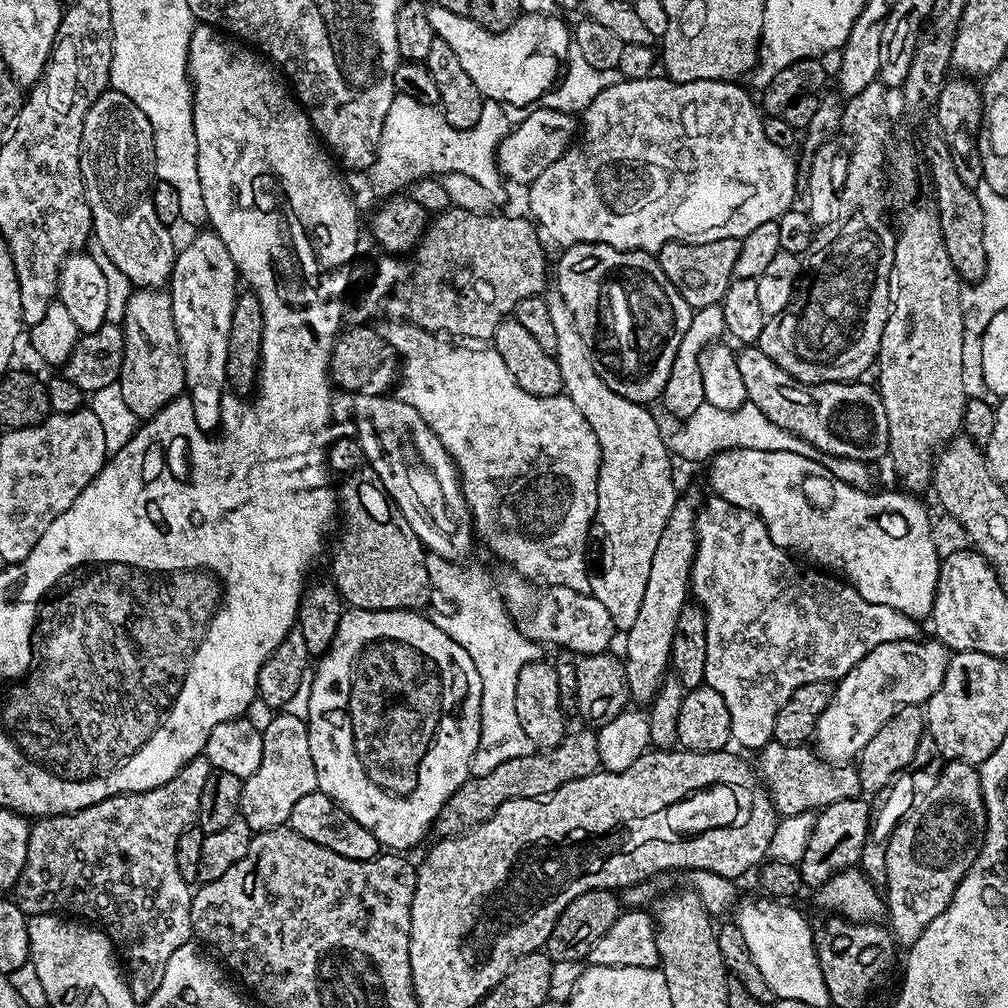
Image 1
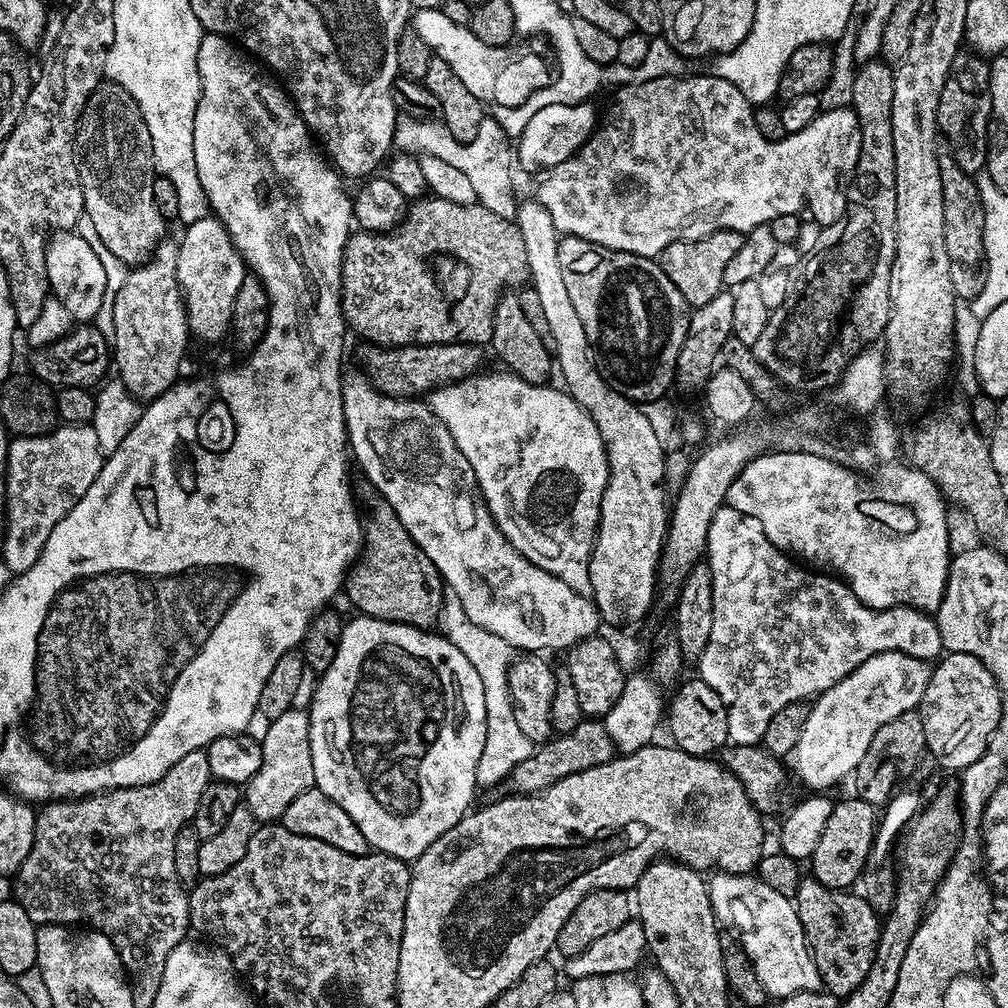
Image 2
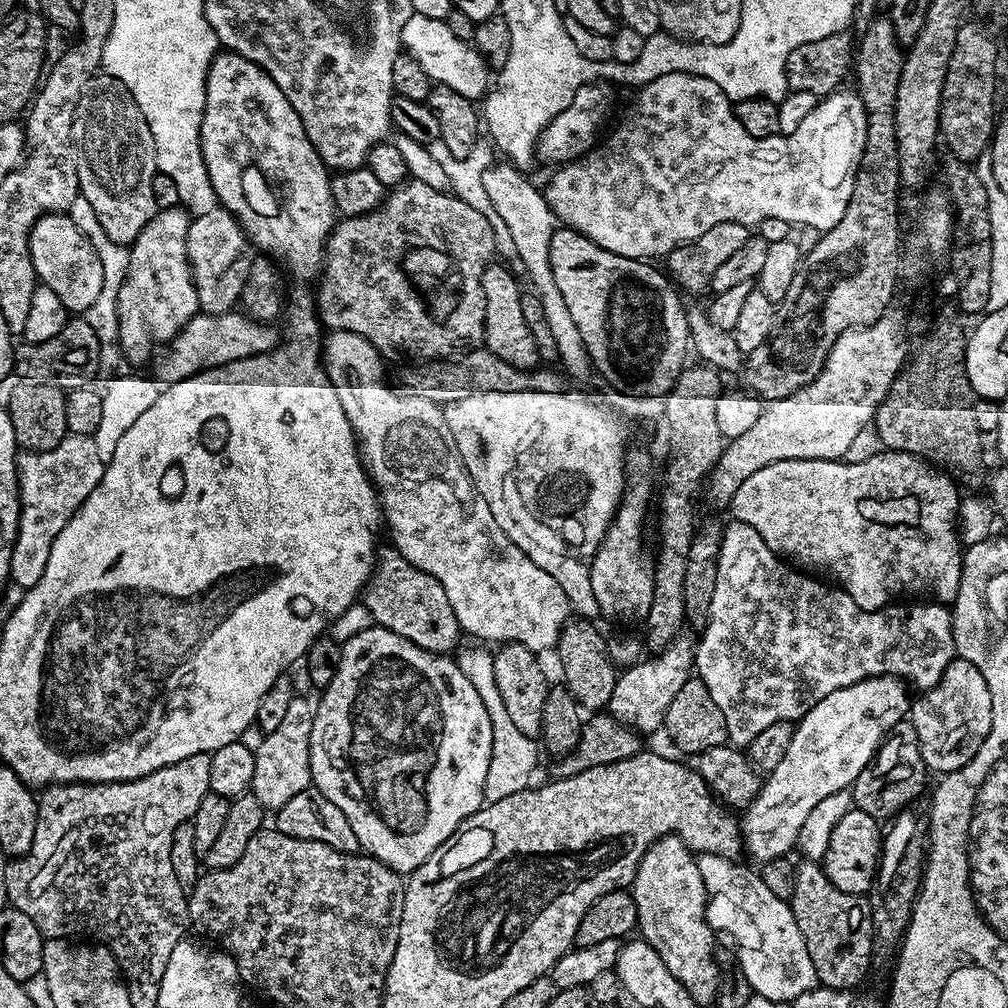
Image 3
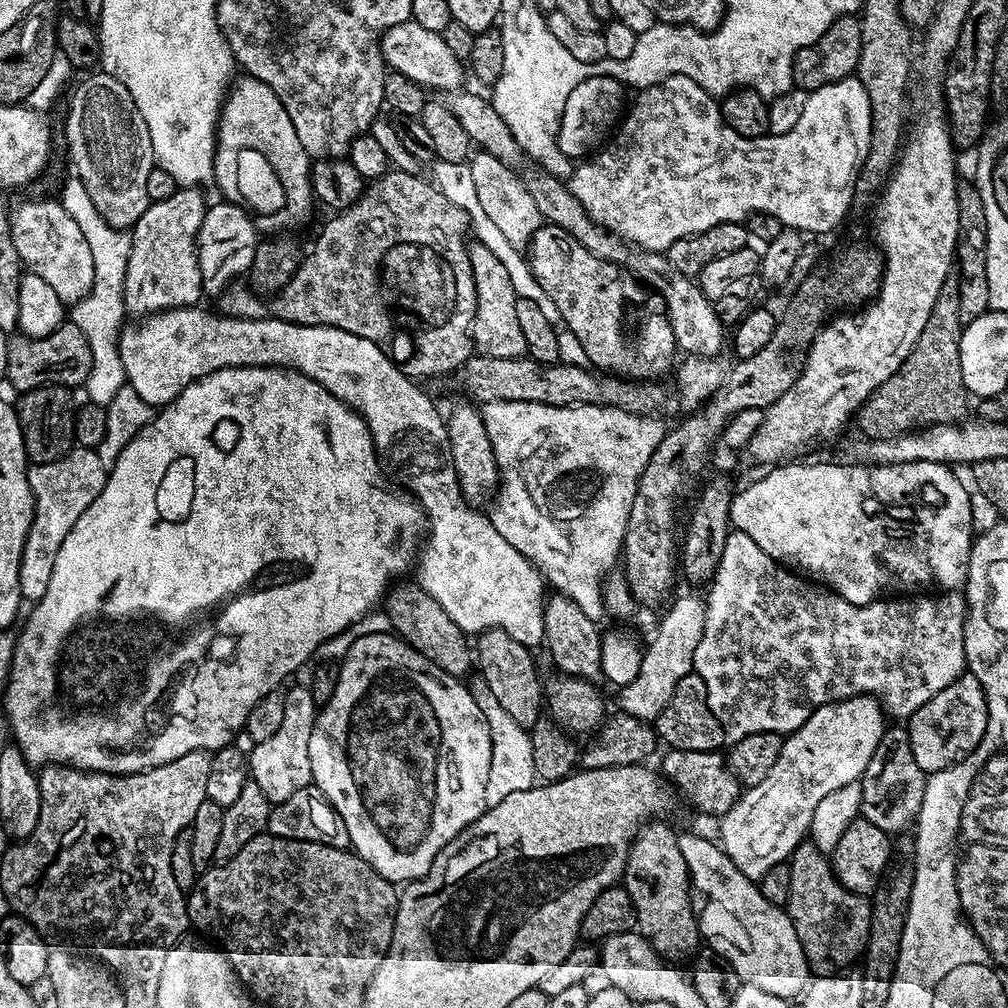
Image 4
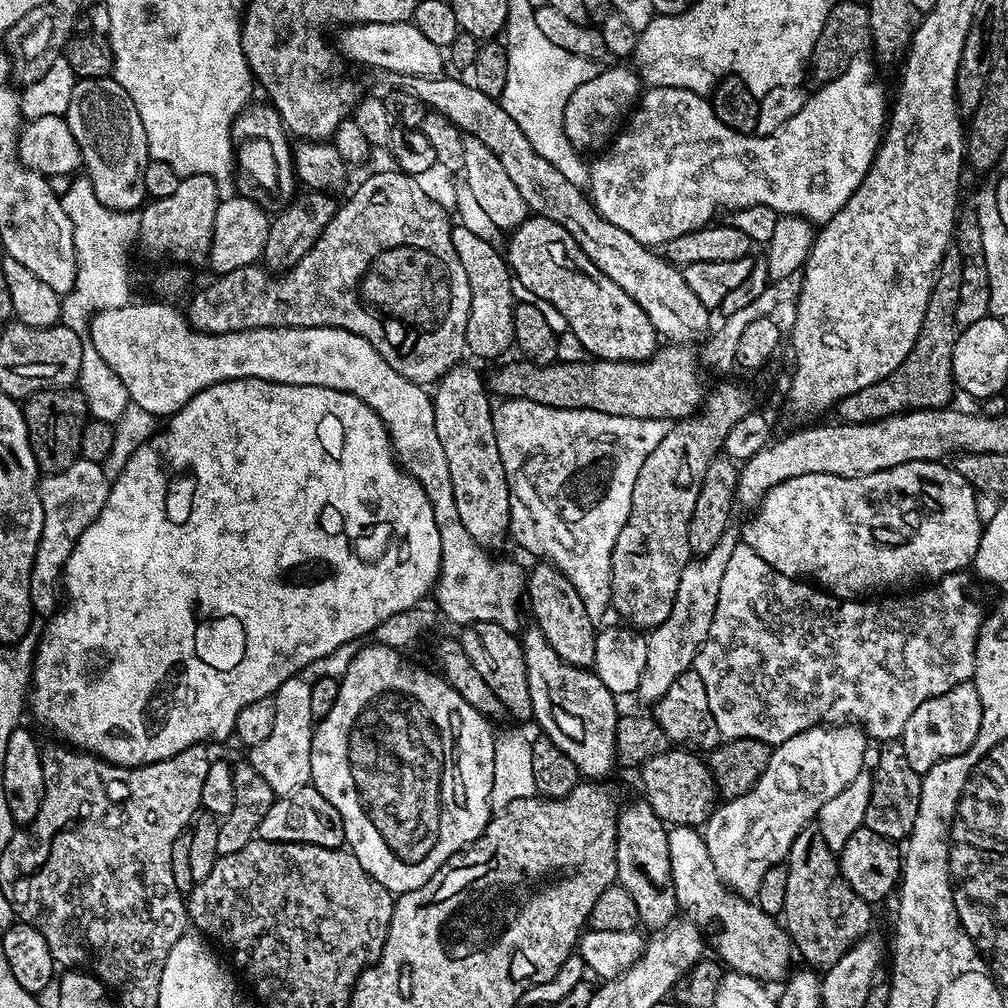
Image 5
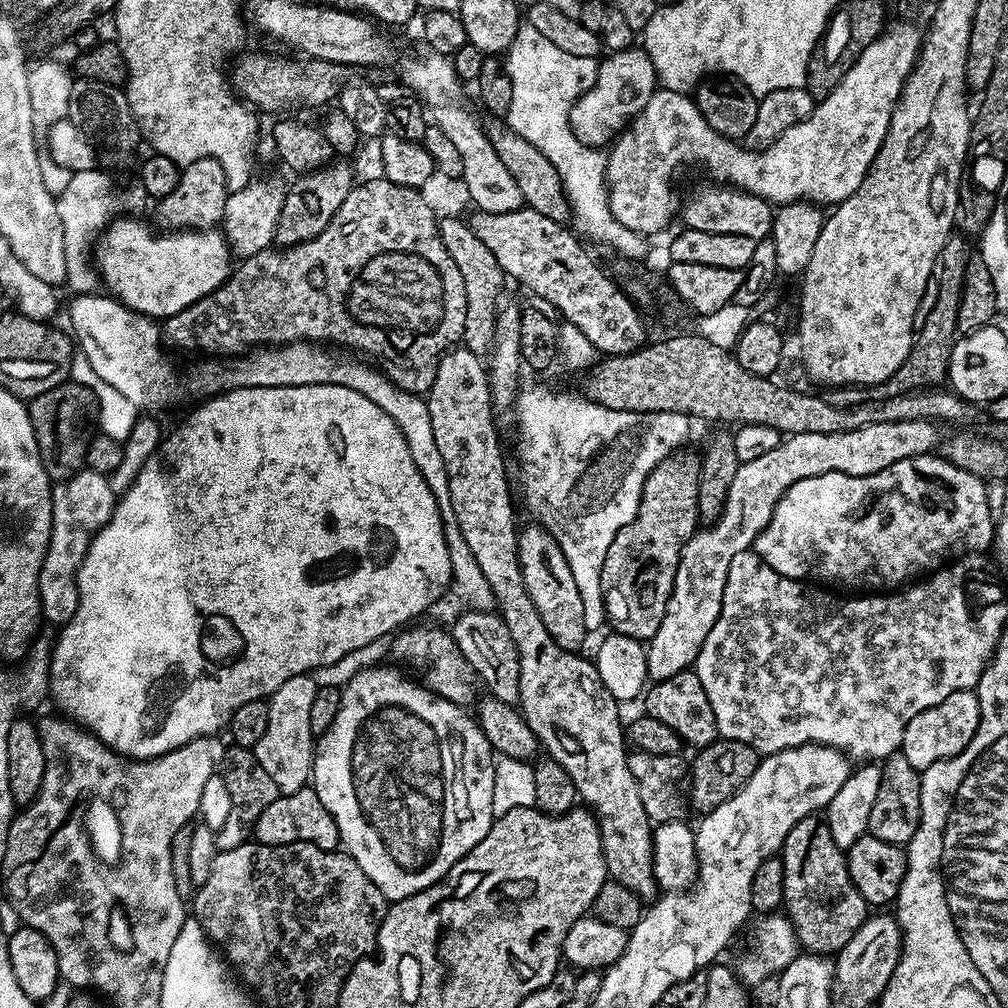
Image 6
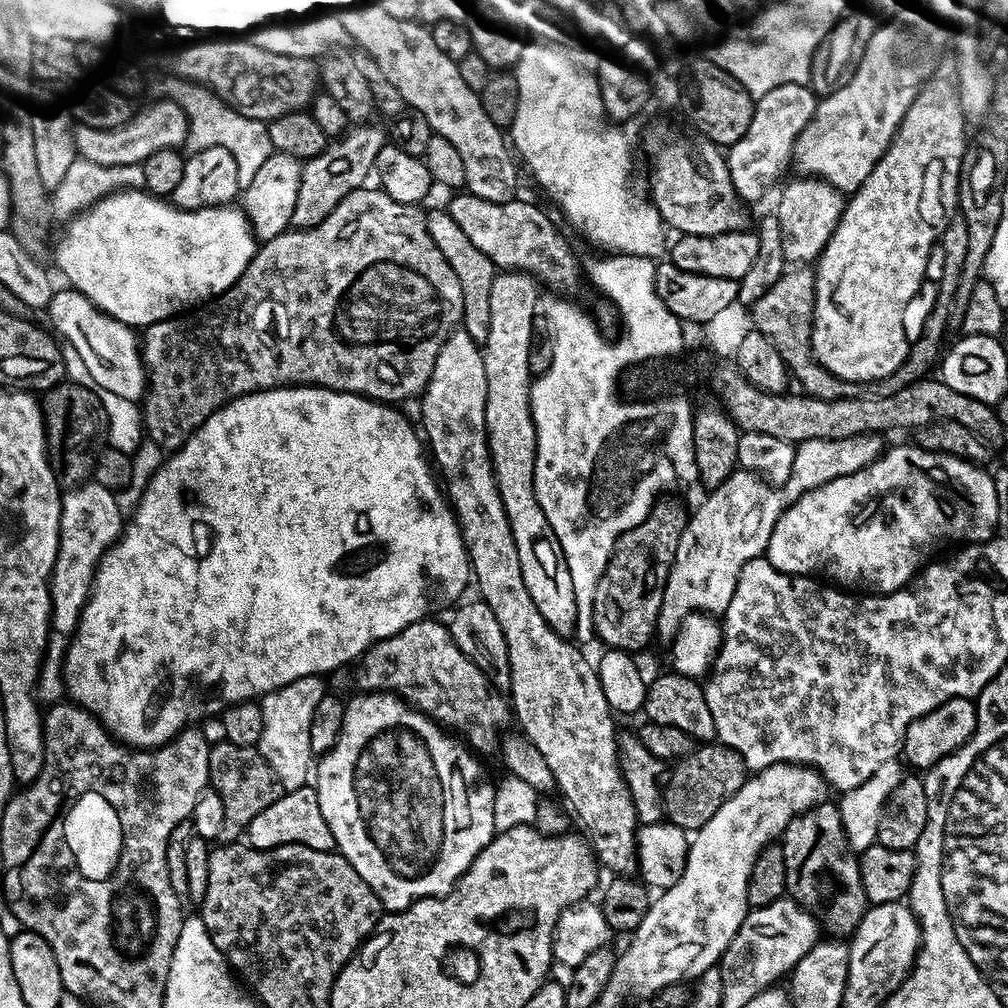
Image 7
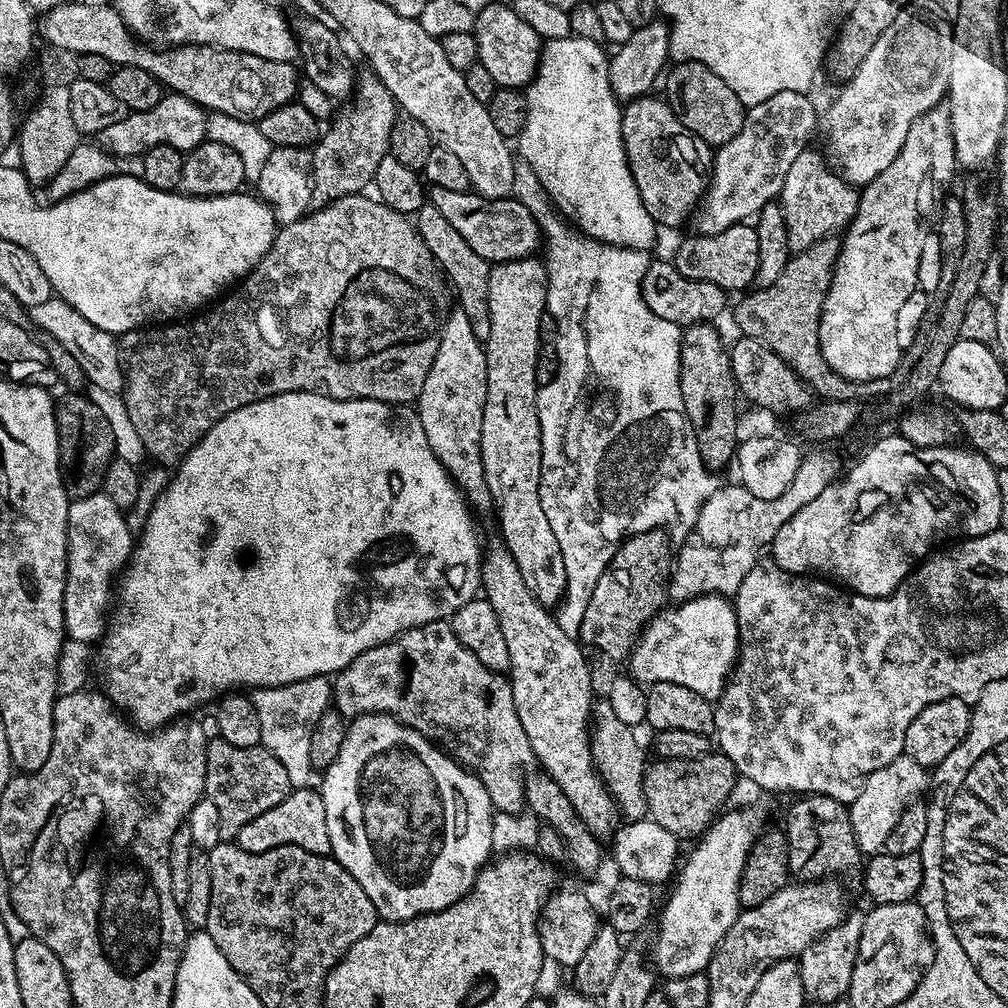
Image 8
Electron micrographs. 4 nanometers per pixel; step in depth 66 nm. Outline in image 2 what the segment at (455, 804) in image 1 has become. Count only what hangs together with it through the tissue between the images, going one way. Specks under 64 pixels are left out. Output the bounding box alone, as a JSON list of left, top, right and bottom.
[506,718,617,794]

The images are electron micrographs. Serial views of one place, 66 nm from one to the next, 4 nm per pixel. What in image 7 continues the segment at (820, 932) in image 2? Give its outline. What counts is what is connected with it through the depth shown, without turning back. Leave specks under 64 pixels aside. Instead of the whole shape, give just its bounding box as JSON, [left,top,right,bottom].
[782,802,870,938]

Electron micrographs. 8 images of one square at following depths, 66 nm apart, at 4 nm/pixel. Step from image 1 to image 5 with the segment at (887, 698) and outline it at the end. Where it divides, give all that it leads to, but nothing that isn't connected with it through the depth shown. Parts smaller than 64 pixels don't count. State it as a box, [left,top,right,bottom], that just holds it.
[702,726,870,897]

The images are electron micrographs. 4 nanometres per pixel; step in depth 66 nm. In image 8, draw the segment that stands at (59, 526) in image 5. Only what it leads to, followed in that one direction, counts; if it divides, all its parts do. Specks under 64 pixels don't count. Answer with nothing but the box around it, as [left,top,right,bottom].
[62,491,134,646]

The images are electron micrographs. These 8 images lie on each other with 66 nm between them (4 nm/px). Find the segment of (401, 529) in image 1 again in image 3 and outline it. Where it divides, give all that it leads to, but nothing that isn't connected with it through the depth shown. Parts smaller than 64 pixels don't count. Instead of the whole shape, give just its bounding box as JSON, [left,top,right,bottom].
[362,547,462,654]

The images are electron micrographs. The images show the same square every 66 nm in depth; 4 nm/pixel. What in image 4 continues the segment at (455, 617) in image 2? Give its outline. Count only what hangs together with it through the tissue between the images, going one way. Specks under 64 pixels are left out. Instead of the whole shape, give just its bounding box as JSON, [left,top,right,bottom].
[470,678,538,806]

